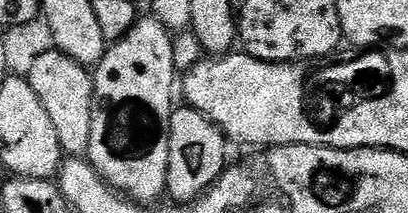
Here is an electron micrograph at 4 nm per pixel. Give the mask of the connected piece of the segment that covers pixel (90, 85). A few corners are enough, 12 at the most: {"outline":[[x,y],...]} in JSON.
{"outline":[[59,49],[28,80],[63,154],[90,152],[94,79]]}

